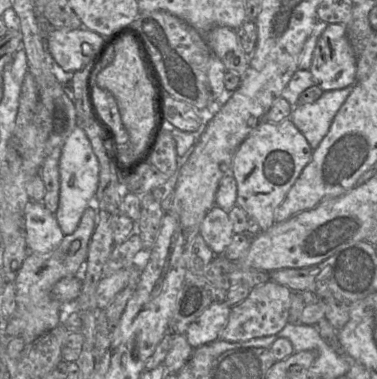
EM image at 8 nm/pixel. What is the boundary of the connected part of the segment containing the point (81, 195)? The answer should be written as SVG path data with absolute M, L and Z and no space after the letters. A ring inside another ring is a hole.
M78 126L69 135L62 147L59 159L59 173L59 205L54 214L65 236L72 234L77 229L86 208L94 204L99 182L98 159L85 132Z

